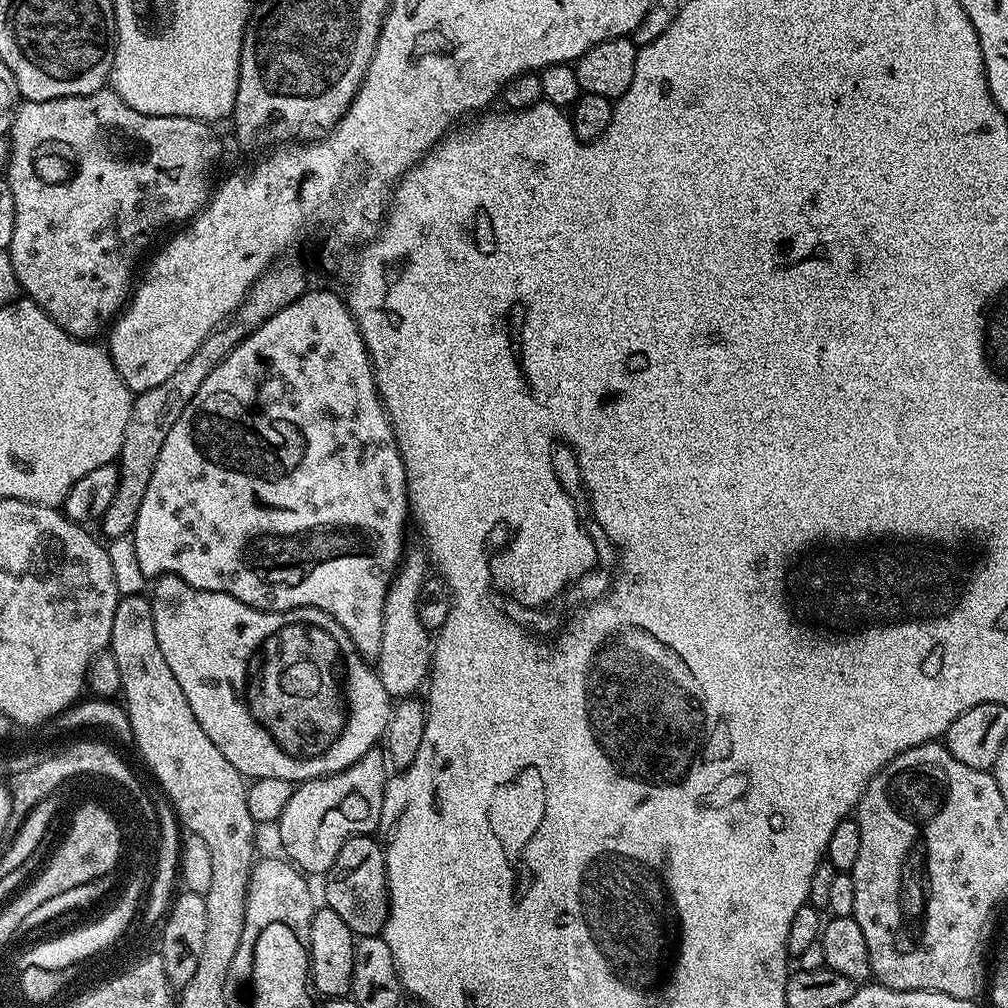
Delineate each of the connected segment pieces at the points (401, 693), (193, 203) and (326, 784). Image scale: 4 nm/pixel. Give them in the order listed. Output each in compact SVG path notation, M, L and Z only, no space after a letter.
M423 551L403 553L386 594L382 618L382 650L376 655L374 667L390 698L412 698L425 687L432 670L433 637L418 618L418 594L430 576L430 561Z
M111 87L100 88L94 94L54 98L46 102L24 100L16 109L16 117L10 133L10 151L6 179L10 194L14 194L14 234L10 238L7 254L14 266L14 274L20 283L20 291L25 297L33 300L69 335L79 340L91 341L103 333L112 321L120 315L128 297L132 295L134 277L137 275L136 263L140 255L152 244L152 239L163 228L171 224L183 225L192 219L208 202L212 180L212 163L220 152L220 140L211 132L203 120L185 116L147 116L122 102L119 94Z
M373 750L358 758L354 766L335 772L333 776L320 776L316 780L297 783L290 794L290 802L286 802L286 810L282 810L278 821L283 855L309 877L320 878L327 874L334 866L334 858L338 858L338 850L342 850L346 841L355 836L367 836L379 829L382 798L386 794L389 775L390 764L385 753Z

